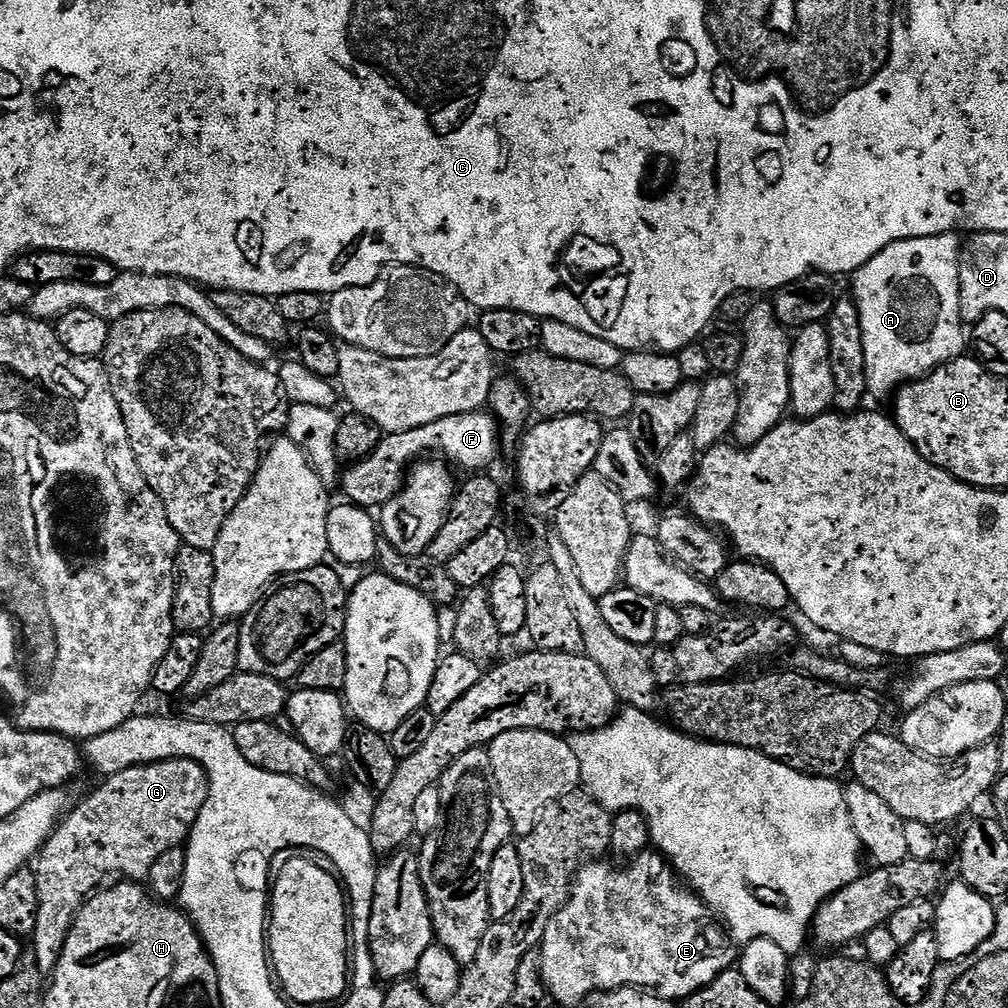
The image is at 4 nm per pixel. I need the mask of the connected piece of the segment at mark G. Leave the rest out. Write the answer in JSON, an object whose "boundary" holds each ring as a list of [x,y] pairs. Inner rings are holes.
{"boundary":[[[160,760],[156,764],[139,764],[136,768],[127,768],[107,777],[103,783],[101,788],[94,789],[77,808],[75,805],[61,819],[56,831],[35,857],[40,926],[71,925],[72,917],[79,912],[84,901],[113,878],[147,877],[152,863],[185,839],[200,816],[202,806],[208,801],[208,773],[195,760]]]}

